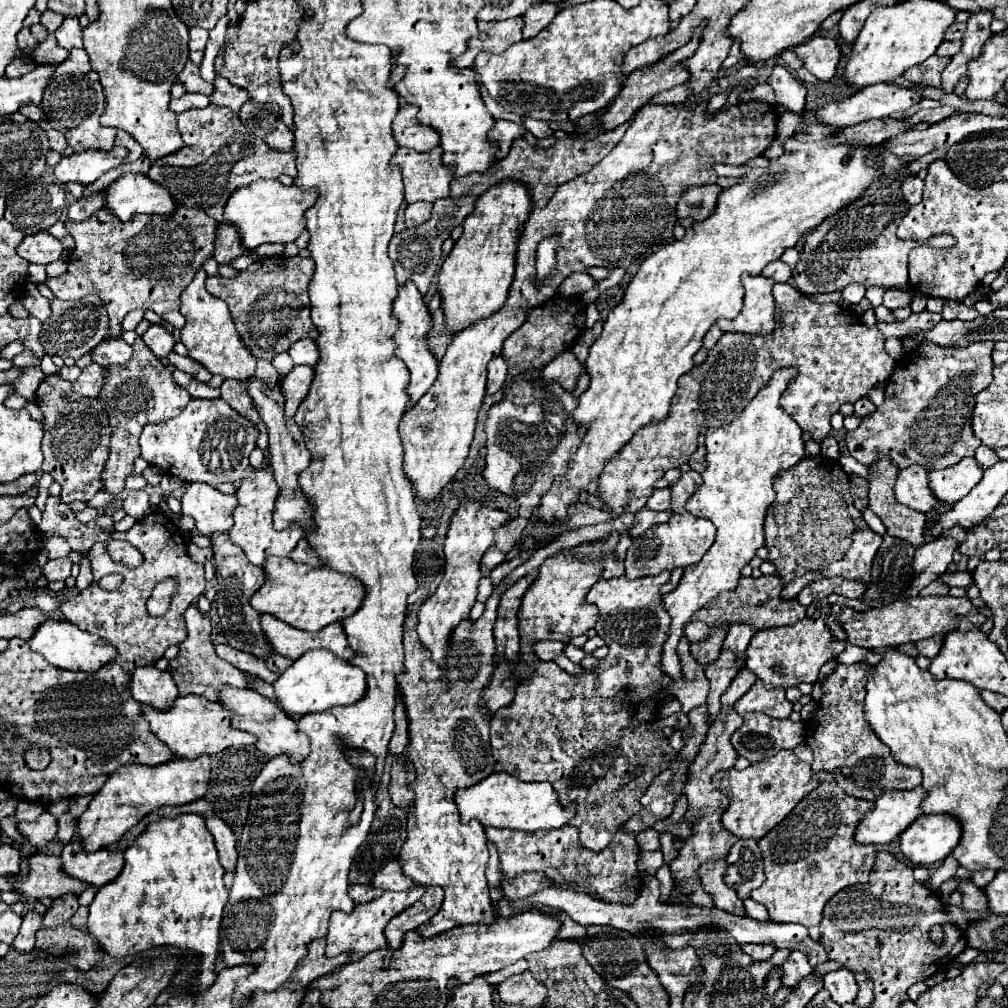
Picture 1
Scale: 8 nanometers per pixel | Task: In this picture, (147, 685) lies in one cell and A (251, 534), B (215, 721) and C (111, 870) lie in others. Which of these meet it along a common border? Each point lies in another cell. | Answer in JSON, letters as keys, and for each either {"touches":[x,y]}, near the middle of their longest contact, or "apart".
{"A":"apart","B":{"touches":[160,708]},"C":"apart"}

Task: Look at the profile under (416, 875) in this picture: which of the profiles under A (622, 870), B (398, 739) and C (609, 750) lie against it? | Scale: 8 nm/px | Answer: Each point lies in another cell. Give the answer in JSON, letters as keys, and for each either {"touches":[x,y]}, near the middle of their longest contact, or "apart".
{"A":{"touches":[485,835]},"B":{"touches":[406,728]},"C":{"touches":[490,743]}}

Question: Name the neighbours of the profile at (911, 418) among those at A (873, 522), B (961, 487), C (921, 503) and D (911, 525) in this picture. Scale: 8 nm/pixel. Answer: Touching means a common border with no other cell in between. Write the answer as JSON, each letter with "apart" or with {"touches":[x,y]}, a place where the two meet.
{"A":"apart","B":{"touches":[952,464]},"C":{"touches":[917,464]},"D":{"touches":[886,459]}}

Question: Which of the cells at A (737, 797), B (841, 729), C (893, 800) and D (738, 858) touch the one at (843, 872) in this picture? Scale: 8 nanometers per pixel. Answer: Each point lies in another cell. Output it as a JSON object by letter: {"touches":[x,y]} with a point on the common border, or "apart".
{"A":{"touches":[772,828]},"B":{"touches":[863,798]},"C":{"touches":[858,824]},"D":{"touches":[762,868]}}

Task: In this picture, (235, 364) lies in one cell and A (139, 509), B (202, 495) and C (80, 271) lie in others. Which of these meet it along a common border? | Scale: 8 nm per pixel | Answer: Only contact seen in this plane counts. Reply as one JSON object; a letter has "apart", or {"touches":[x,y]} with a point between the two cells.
{"A":"apart","B":"apart","C":{"touches":[179,298]}}

